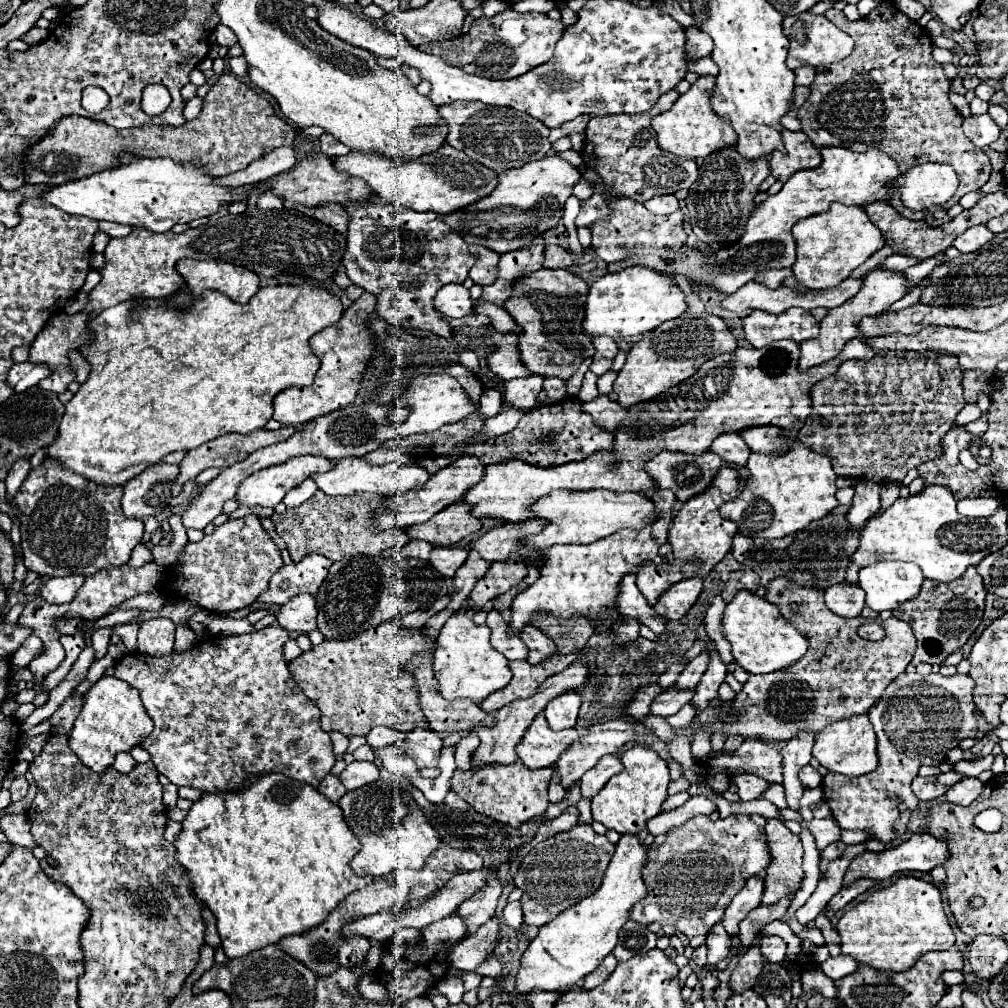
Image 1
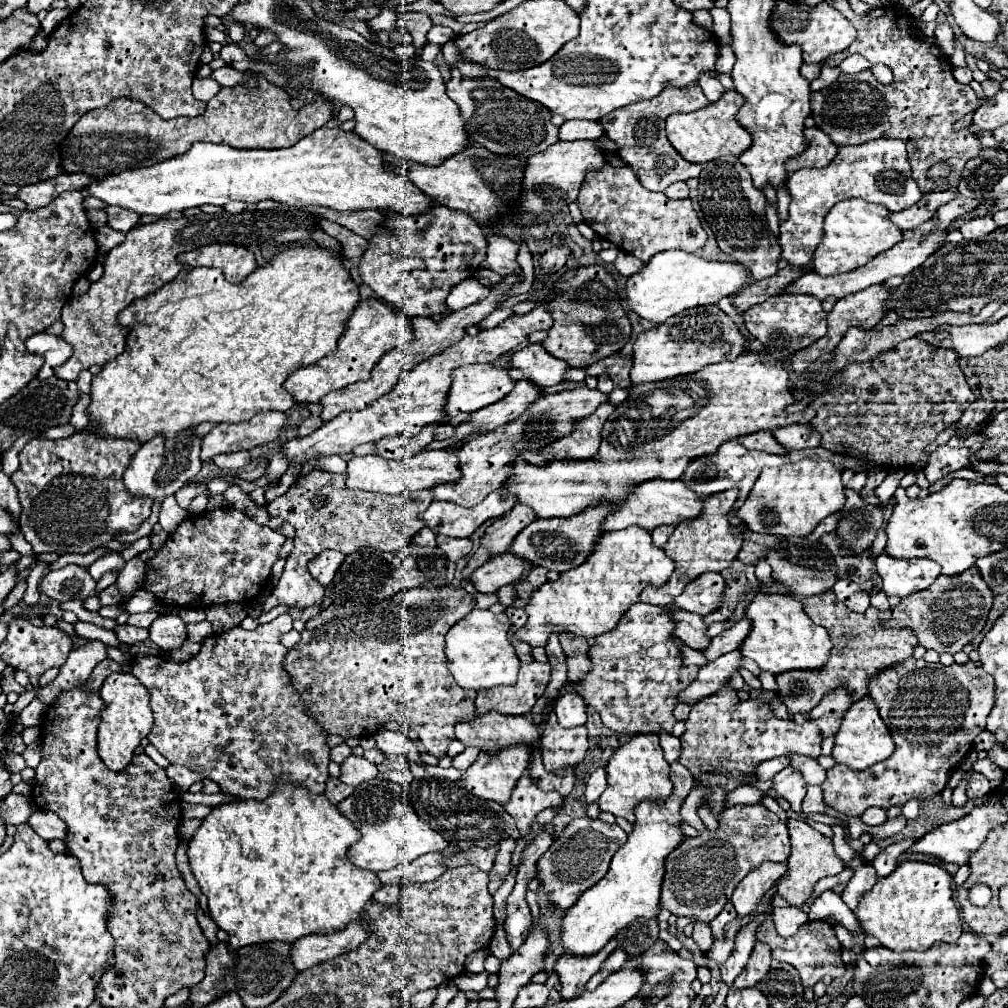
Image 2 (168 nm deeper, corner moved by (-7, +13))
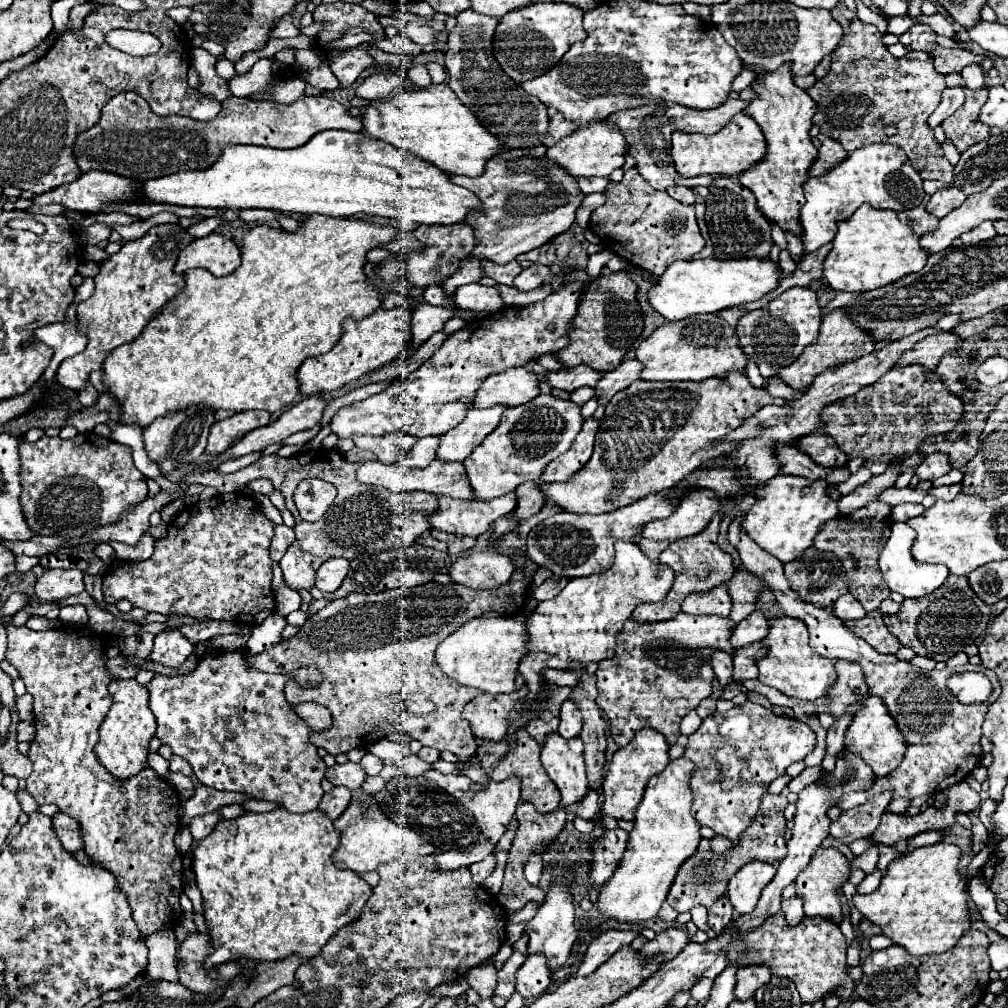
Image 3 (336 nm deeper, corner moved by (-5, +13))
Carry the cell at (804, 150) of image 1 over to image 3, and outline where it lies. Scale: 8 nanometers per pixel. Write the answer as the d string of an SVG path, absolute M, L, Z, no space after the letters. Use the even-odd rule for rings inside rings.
M817 135L813 145L817 147L819 157L817 157L817 161L813 163L813 167L809 171L811 177L821 177L821 175L829 173L837 163L841 163L849 155L839 143L835 143L835 139L825 137L825 135Z

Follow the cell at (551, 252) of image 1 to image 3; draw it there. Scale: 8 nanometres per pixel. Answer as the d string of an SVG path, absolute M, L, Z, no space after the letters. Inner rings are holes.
M533 263L531 267L523 269L521 275L515 279L515 289L519 291L531 291L535 287L541 287L547 279L551 279L551 269L541 263Z

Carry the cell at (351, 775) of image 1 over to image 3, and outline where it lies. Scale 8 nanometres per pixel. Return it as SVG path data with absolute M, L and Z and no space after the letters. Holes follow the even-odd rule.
M345 763L345 765L333 765L327 767L325 771L325 779L331 781L335 787L343 785L351 791L357 791L361 787L361 783L365 781L365 771L361 769L359 763Z

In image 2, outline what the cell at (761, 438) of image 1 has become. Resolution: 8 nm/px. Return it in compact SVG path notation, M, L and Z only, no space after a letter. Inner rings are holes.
M785 425L775 427L771 431L775 441L783 445L785 449L805 449L805 447L817 447L819 445L819 433L811 425Z

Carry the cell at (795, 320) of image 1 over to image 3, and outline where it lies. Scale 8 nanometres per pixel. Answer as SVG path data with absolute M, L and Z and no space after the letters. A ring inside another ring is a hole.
M791 287L765 307L745 313L737 327L735 335L739 337L739 347L745 355L759 367L761 377L773 377L781 367L791 365L801 351L813 343L821 327L821 307L817 303L817 293L805 287Z

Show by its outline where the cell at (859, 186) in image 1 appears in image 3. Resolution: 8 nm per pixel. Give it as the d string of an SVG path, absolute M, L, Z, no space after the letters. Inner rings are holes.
M889 143L867 145L859 151L853 151L831 173L819 179L809 177L803 189L807 203L801 211L801 225L803 225L801 241L807 253L815 251L821 245L831 243L831 239L837 233L837 223L847 221L863 203L869 203L875 209L907 211L923 205L925 199L923 179L911 167L903 149Z

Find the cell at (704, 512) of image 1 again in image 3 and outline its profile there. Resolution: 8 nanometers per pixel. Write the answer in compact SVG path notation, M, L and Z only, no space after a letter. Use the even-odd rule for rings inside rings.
M717 515L715 519L711 519L711 523L707 525L705 531L701 531L695 537L689 539L681 539L681 541L673 541L661 555L659 555L659 563L669 565L675 571L675 583L671 587L671 591L667 593L667 599L663 603L647 603L639 609L633 611L633 619L637 623L657 623L657 621L669 621L673 619L679 611L681 611L681 603L685 597L689 597L691 593L707 593L717 585L723 585L731 579L735 567L733 567L733 559L731 555L723 553L717 545L717 535L719 535L719 523L721 523L721 515Z

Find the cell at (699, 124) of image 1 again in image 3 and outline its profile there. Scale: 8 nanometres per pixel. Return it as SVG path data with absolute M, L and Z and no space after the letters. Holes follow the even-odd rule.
M745 113L735 115L735 119L715 135L675 133L671 145L671 157L681 177L697 177L697 175L739 177L743 171L763 161L765 151L767 151L767 143L763 139L763 133L759 131L759 125Z

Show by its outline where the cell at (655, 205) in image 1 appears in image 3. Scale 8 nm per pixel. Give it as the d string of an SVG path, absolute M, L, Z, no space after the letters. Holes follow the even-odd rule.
M667 187L667 195L671 195L675 201L683 203L683 205L693 205L695 203L695 193L687 187Z

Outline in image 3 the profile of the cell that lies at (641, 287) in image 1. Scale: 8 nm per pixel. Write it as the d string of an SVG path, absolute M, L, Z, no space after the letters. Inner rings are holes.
M769 257L763 259L697 259L697 261L675 261L667 267L655 287L647 293L653 309L667 321L681 321L693 315L717 313L729 307L757 301L779 287L781 269Z

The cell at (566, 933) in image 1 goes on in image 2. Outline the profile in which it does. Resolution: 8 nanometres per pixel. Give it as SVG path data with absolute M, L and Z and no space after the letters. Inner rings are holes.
M681 763L671 765L673 793L663 803L639 803L635 829L629 833L627 843L613 855L607 875L585 891L573 907L569 907L561 921L561 945L567 955L591 957L599 953L627 923L637 917L659 915L659 891L663 881L663 861L681 843L679 807L695 785L693 775Z

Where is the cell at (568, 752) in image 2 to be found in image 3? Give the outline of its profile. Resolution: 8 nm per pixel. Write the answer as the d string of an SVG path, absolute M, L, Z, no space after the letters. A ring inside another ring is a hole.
M559 733L549 735L541 751L541 765L561 791L561 807L577 803L589 791L581 739L567 741Z

